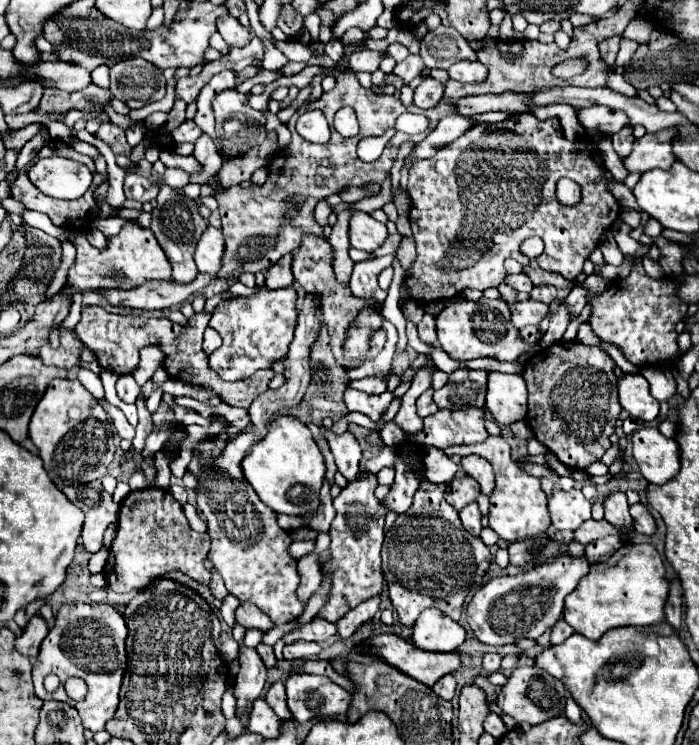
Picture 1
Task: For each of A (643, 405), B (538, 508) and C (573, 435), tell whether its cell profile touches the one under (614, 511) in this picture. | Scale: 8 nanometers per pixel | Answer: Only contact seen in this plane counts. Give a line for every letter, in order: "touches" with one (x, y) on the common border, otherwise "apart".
A: apart
B: apart
C: apart

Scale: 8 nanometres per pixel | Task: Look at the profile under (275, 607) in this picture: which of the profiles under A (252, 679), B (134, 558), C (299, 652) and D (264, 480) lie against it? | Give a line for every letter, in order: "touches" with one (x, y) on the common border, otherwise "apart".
A: apart
B: touches (209, 544)
C: apart
D: touches (252, 486)

